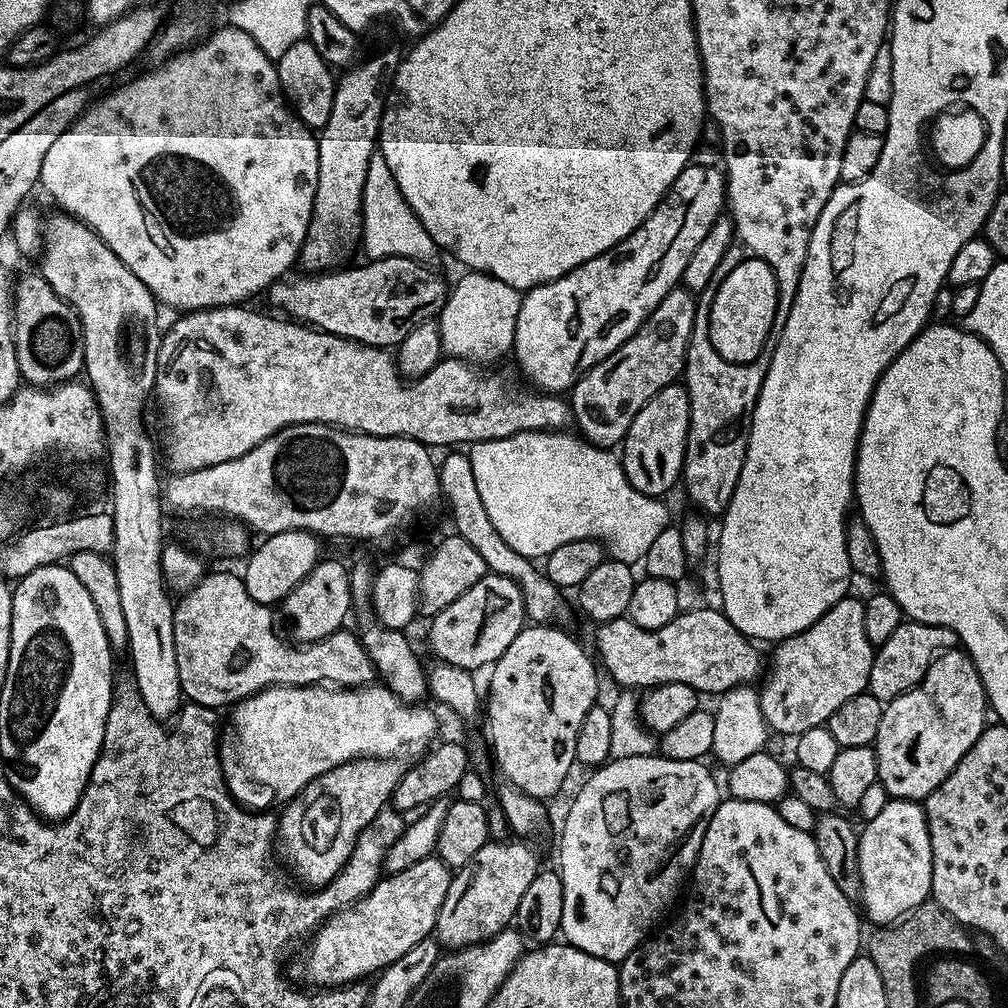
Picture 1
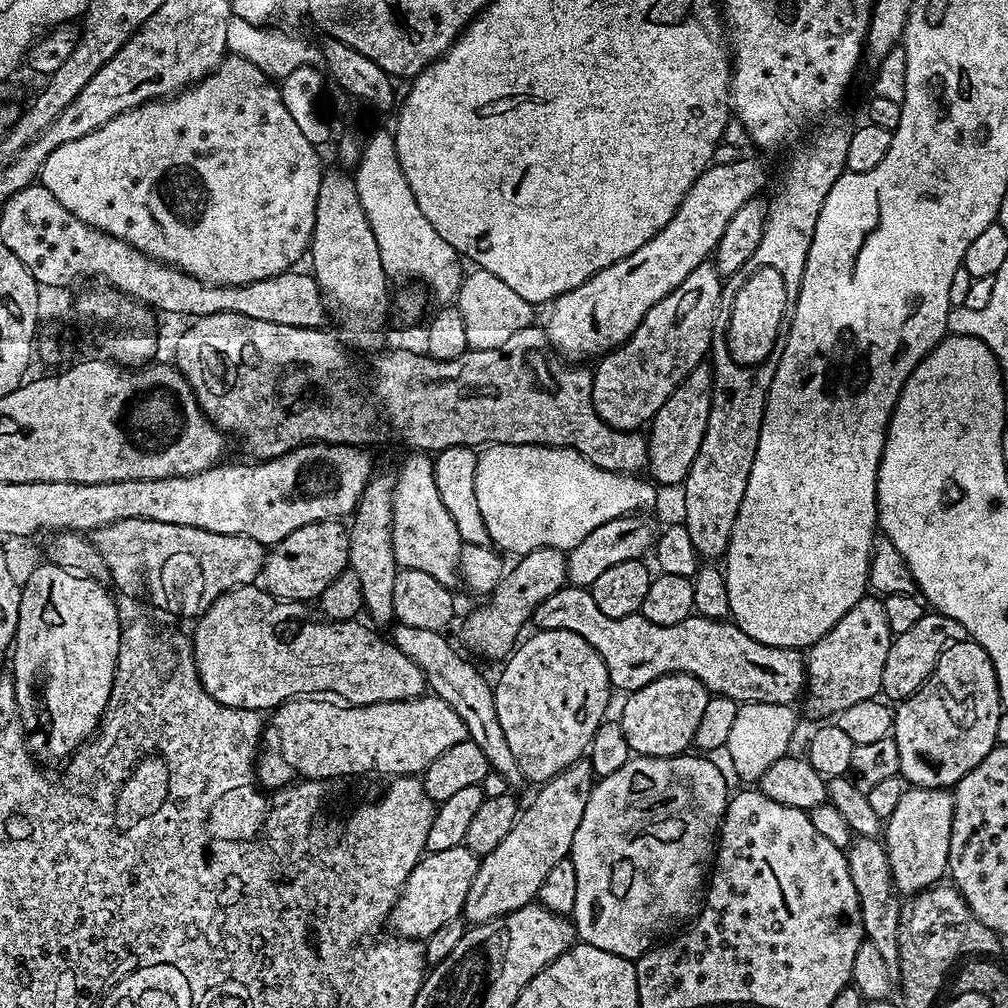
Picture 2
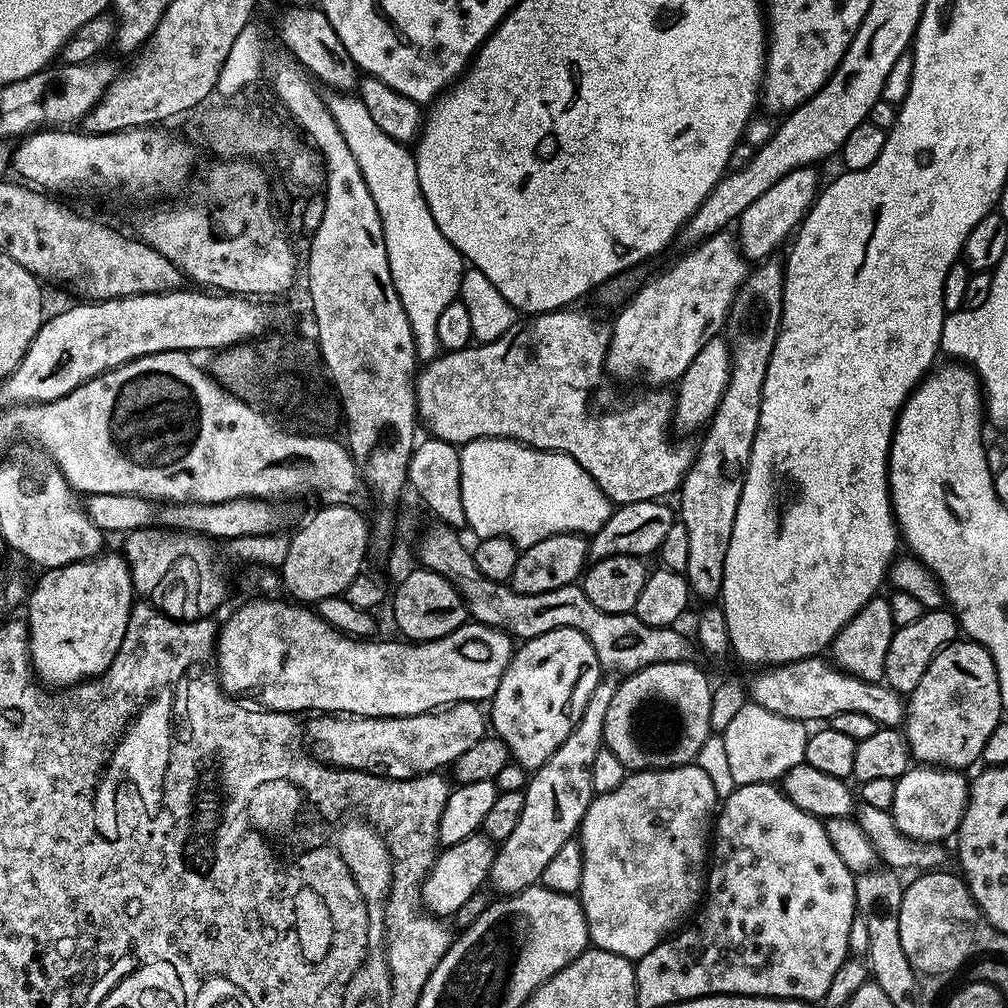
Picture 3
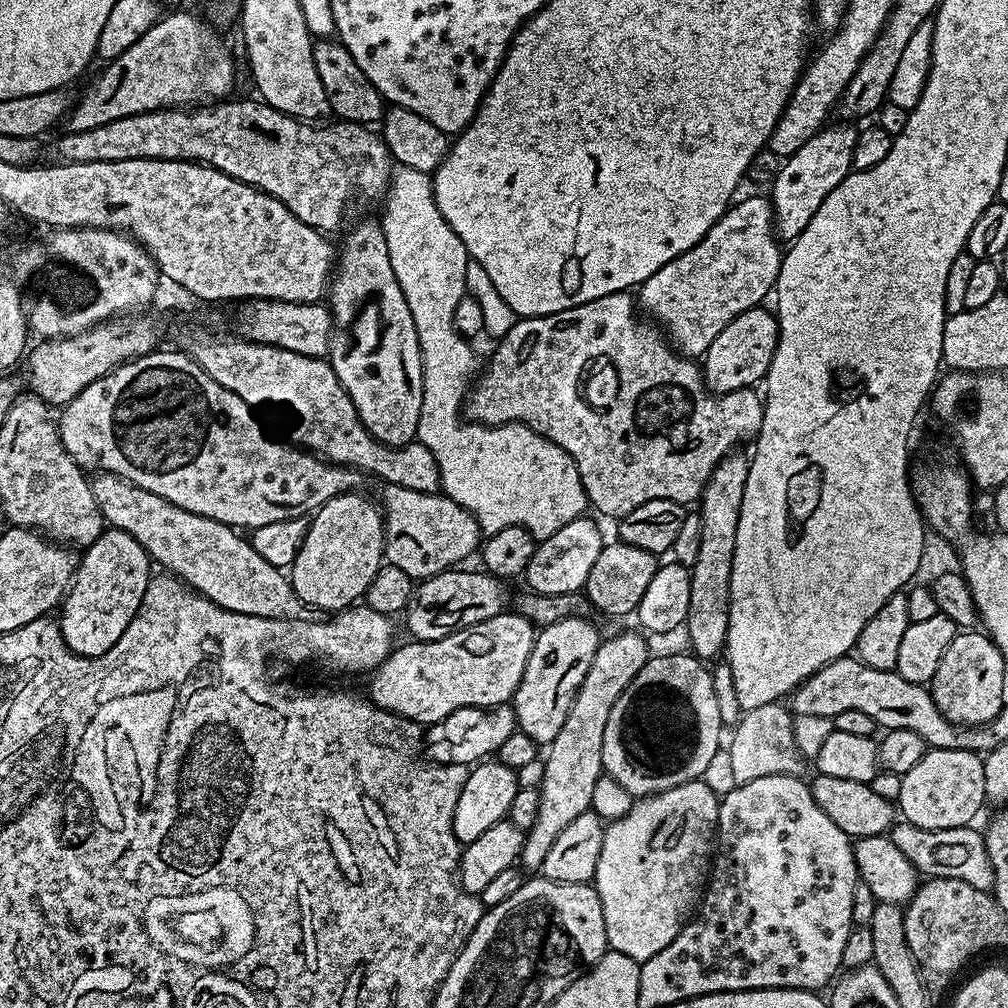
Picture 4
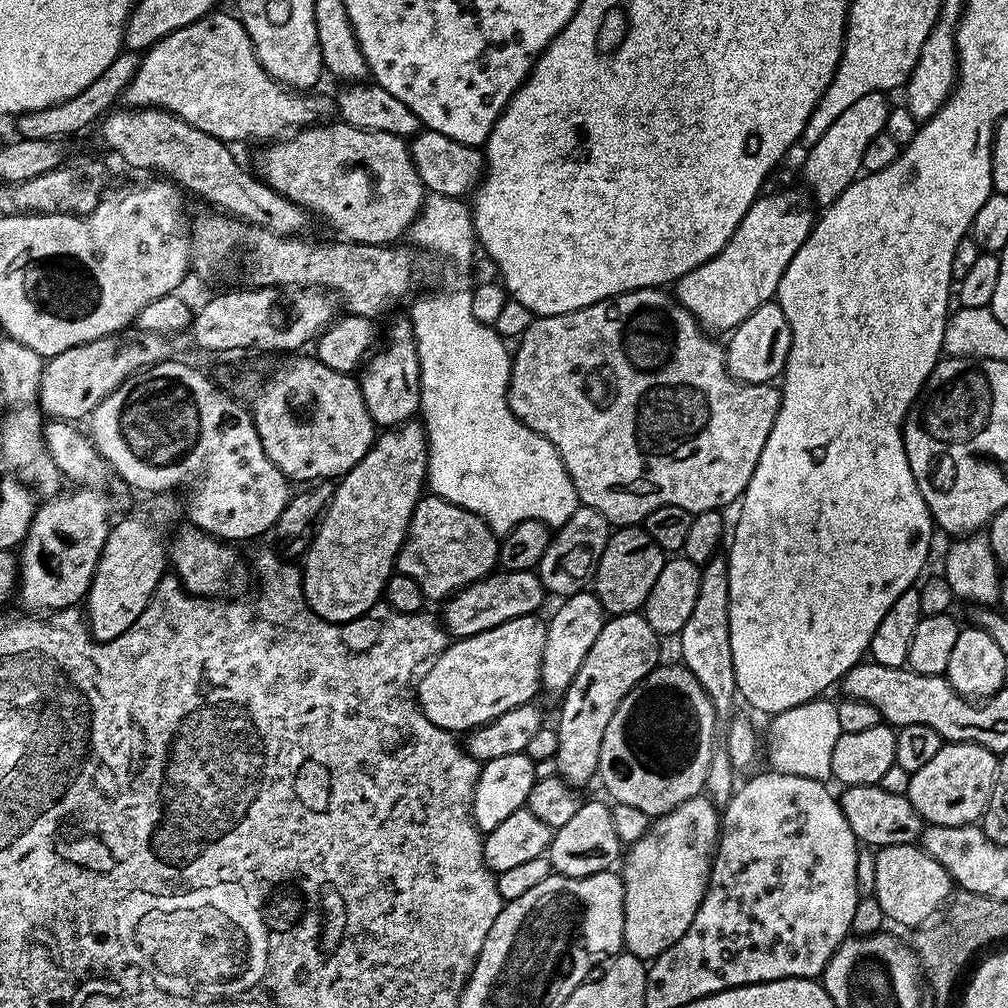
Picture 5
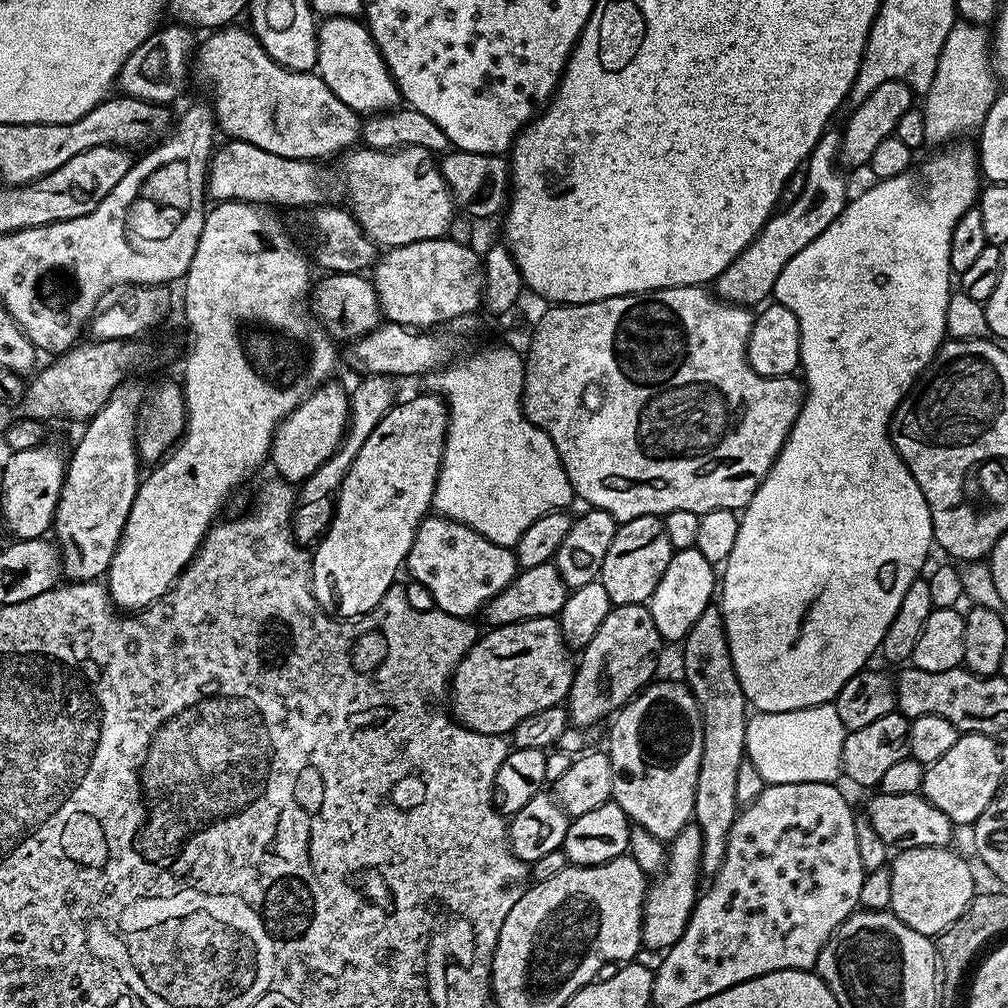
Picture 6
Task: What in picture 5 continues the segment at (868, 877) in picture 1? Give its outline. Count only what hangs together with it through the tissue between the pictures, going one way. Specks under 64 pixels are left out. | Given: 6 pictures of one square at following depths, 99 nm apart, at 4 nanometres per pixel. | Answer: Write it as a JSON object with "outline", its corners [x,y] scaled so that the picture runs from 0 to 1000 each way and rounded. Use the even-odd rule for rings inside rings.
{"outline":[[[934,737],[931,748],[915,764],[904,767],[899,787],[901,795],[921,817],[954,819],[968,817],[980,802],[984,781],[988,779],[990,750],[978,740]]]}

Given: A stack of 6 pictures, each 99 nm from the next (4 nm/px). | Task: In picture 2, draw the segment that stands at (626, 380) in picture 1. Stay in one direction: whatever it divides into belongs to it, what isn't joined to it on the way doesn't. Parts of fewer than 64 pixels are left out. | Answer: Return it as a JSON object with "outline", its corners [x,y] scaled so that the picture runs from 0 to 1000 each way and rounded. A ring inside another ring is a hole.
{"outline":[[[705,261],[694,262],[668,290],[661,292],[642,310],[635,322],[618,341],[594,354],[592,361],[595,362],[587,369],[587,406],[591,408],[596,419],[612,425],[614,429],[638,426],[646,418],[648,411],[659,402],[661,395],[665,395],[671,384],[679,380],[683,372],[696,360],[712,317],[711,310],[716,293],[714,278],[715,271]]]}

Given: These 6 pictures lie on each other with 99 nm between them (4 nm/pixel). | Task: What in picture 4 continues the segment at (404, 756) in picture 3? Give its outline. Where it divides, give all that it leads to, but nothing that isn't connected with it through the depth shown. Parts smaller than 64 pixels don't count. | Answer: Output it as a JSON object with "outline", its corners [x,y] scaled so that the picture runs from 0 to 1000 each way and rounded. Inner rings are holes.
{"outline":[[[507,697],[489,702],[455,702],[438,716],[428,719],[423,726],[423,750],[434,758],[471,759],[495,745],[498,736],[513,725],[512,705]]]}

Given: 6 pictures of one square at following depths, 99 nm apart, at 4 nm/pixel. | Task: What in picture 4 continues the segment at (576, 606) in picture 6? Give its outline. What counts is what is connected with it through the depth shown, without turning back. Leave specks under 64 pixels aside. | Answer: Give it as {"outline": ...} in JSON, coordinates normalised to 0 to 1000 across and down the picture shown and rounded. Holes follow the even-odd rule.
{"outline":[[[460,565],[431,569],[427,574],[418,575],[412,580],[407,597],[399,608],[399,614],[405,618],[405,623],[413,635],[442,633],[453,623],[465,623],[474,617],[482,617],[482,613],[490,613],[501,606],[501,580],[495,571],[490,571],[483,565],[456,566]],[[563,611],[562,613],[558,613],[554,617],[550,617],[549,619],[539,620],[533,626],[532,636],[530,637],[530,641],[526,645],[526,653],[522,657],[522,665],[518,669],[518,677],[514,681],[514,685],[508,689],[507,699],[508,702],[512,705],[512,720],[515,725],[521,726],[525,730],[526,733],[532,735],[533,739],[543,740],[548,737],[548,733],[554,728],[554,724],[558,724],[558,716],[562,716],[562,708],[565,708],[565,700],[569,700],[569,692],[573,688],[573,685],[577,681],[577,673],[581,673],[581,665],[585,665],[585,657],[589,653],[589,649],[593,645],[593,641],[595,640],[595,636],[597,634],[596,628],[591,628],[591,623],[587,619],[582,619],[584,616],[577,611]]]}

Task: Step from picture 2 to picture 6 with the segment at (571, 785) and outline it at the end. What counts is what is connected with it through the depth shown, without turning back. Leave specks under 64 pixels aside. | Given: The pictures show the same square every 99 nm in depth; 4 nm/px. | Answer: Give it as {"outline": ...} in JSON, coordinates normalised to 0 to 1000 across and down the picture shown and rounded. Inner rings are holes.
{"outline":[[[613,599],[604,602],[601,613],[593,621],[589,633],[578,640],[569,663],[567,684],[563,686],[562,701],[568,719],[591,718],[598,710],[615,705],[636,683],[652,670],[651,650],[657,636],[649,621],[649,613],[637,599]]]}

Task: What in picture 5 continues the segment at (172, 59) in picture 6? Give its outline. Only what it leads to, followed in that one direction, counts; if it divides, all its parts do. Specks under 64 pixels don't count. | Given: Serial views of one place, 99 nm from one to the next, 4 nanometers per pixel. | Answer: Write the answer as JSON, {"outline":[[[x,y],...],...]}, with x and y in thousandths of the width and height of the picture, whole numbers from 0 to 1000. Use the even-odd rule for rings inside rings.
{"outline":[[[120,50],[113,58],[113,62],[109,62],[109,65],[105,65],[105,69],[101,69],[101,73],[97,73],[97,77],[93,77],[93,81],[89,81],[85,89],[73,93],[73,97],[61,103],[51,103],[42,109],[21,111],[14,119],[17,129],[20,130],[17,132],[26,139],[55,139],[71,135],[74,131],[89,126],[91,122],[92,126],[114,104],[111,102],[122,96],[125,85],[131,82],[137,64],[139,56],[136,53]]]}

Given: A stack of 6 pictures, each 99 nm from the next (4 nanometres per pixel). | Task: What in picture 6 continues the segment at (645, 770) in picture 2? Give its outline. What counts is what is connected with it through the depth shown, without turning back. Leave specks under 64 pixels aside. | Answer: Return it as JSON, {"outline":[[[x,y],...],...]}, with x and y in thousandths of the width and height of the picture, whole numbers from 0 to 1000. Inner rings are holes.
{"outline":[[[684,819],[678,821],[669,832],[661,845],[661,856],[658,865],[646,874],[642,890],[639,894],[639,918],[637,919],[638,939],[662,942],[677,931],[687,903],[690,900],[692,881],[690,872],[696,869],[694,864],[694,848],[696,847],[696,827],[693,821]]]}

